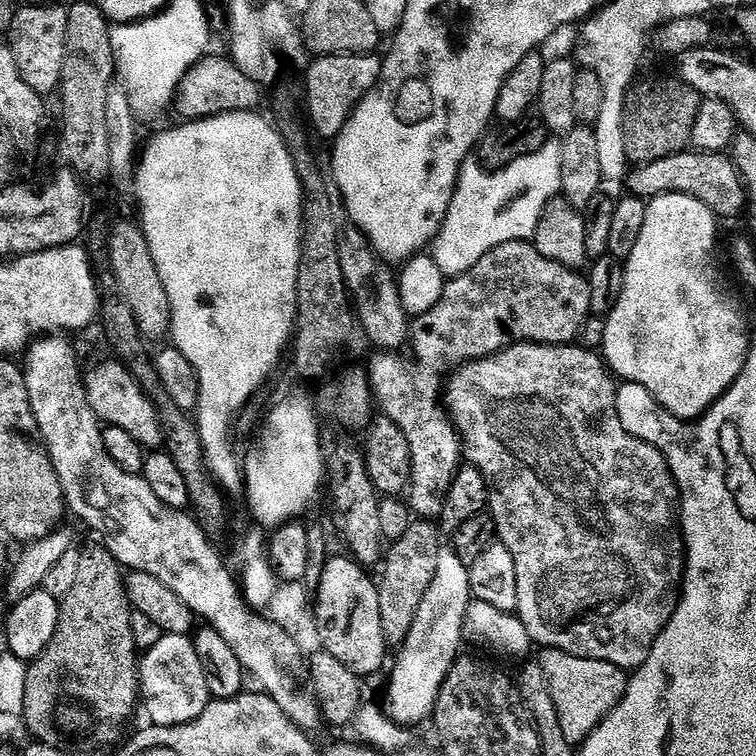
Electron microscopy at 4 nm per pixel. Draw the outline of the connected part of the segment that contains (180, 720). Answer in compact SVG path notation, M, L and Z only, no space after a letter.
M165 634L158 646L147 649L139 657L138 671L142 708L148 711L148 716L152 719L149 721L155 727L173 728L179 724L188 724L199 718L209 702L206 674L193 641L188 636Z

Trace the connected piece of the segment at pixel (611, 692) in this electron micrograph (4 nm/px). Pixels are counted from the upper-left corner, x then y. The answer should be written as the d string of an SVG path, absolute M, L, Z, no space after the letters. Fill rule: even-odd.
M544 648L538 662L546 670L550 694L558 710L558 726L566 734L566 742L579 746L620 704L628 689L629 673L605 660L591 660L563 652L557 648Z

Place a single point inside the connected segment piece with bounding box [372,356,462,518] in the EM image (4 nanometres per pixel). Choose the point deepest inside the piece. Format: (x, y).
(414, 405)

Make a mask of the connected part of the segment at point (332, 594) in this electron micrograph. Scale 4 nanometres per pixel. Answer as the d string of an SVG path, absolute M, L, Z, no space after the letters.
M333 555L328 558L323 567L319 569L320 585L314 588L314 607L318 630L321 631L323 651L330 653L342 666L346 666L355 676L367 678L372 676L384 664L384 659L388 656L390 645L387 638L384 637L382 630L382 606L380 605L380 589L377 581L371 580L363 565L357 564L351 555L344 556Z

